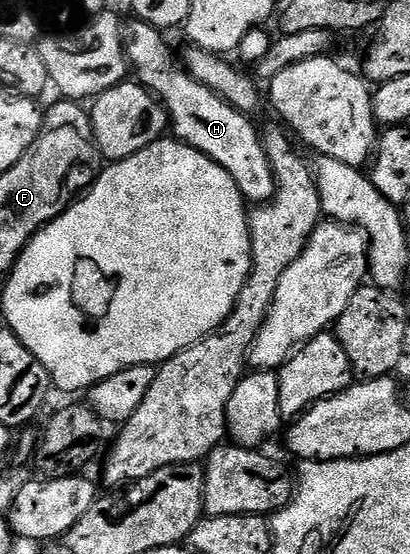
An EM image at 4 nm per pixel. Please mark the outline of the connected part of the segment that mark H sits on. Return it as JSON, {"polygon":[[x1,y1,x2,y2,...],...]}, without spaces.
{"polygon":[[132,19,130,23,121,32,123,47,127,49,127,63,134,75,135,72,139,75,136,76,138,83,159,97,166,108,174,139,201,150,201,154,220,164,231,175,233,182,237,182,248,205,266,204,275,195,275,175,260,129,255,129,251,121,254,119,184,71,160,29,149,26,144,20]]}

